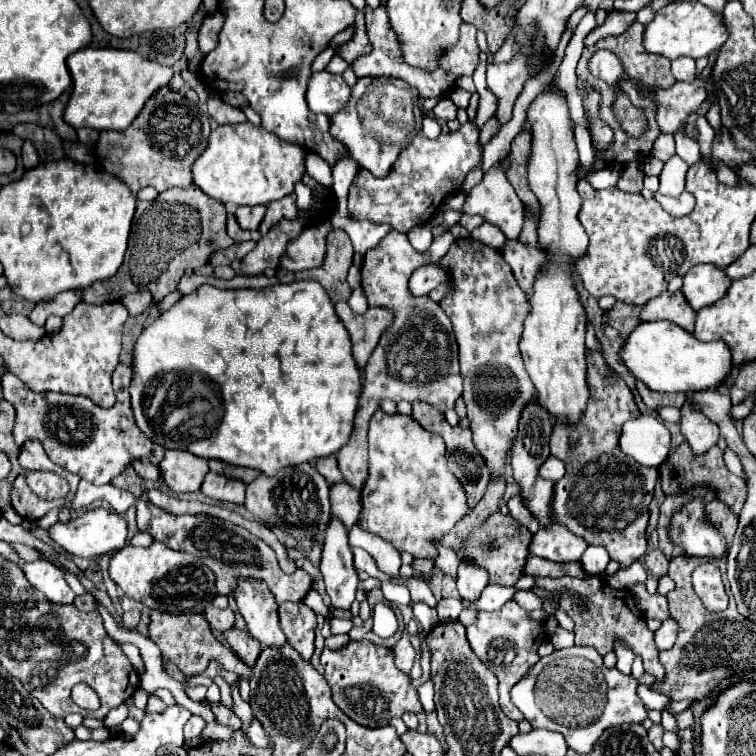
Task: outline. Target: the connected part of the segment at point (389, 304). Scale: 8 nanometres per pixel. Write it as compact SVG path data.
M390 231L376 247L372 247L364 255L362 289L364 289L364 295L368 299L368 305L370 307L390 309L394 313L394 321L382 333L374 353L370 355L370 359L368 359L368 363L364 367L364 391L362 391L360 407L358 407L358 413L356 413L356 419L354 419L354 431L350 433L348 443L336 455L338 457L338 467L342 469L344 479L356 489L360 489L364 485L366 475L368 475L368 443L366 443L368 421L374 415L374 411L380 409L380 401L382 399L390 399L394 403L398 403L398 401L410 401L410 403L412 401L424 401L424 403L430 403L438 411L444 413L444 411L452 409L454 401L462 395L462 377L460 377L460 369L458 369L458 343L456 343L456 337L454 337L454 331L452 331L452 323L450 323L448 315L442 311L442 307L438 303L434 303L428 295L422 295L422 297L412 295L410 287L408 287L412 271L422 267L424 263L440 261L448 253L452 243L454 243L454 237L450 233L446 233L442 237L434 237L434 241L432 241L428 251L418 253L414 247L410 247L408 237L404 233Z

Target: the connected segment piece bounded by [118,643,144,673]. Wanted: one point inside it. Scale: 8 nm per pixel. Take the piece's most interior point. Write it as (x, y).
(130, 651)

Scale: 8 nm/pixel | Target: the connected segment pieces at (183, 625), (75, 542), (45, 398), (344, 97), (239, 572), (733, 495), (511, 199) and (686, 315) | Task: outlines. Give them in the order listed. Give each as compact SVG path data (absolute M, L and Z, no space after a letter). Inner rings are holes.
M152 611L152 623L150 623L150 639L160 647L162 659L172 661L184 675L191 677L194 673L200 673L210 661L219 661L223 667L229 671L236 672L242 678L247 678L252 674L246 664L244 664L230 649L226 649L210 631L206 619L198 613L190 615L172 615L172 613L158 613Z
M90 509L84 515L68 521L68 523L56 523L50 529L50 537L68 553L76 557L92 559L96 555L104 555L110 551L116 551L126 545L128 541L128 523L124 517L118 517L118 513L108 509Z
M118 363L113 375L112 385L116 395L116 405L110 409L102 409L96 407L96 403L92 403L88 397L82 395L68 395L68 393L34 393L32 389L28 389L16 375L12 373L4 373L2 375L2 387L4 387L4 399L8 403L12 403L16 407L16 425L14 425L14 441L18 447L24 445L24 441L28 439L38 439L46 451L46 455L60 465L62 469L80 475L82 479L94 483L94 485L106 485L110 483L114 477L118 477L120 473L124 473L124 469L128 465L132 465L138 459L146 459L154 465L158 465L166 453L166 447L154 443L152 439L148 439L142 431L138 431L138 425L134 421L132 415L132 407L130 407L130 381L132 381L134 369L132 365L124 365Z
M320 71L320 73L314 73L308 81L306 101L312 113L334 115L346 107L350 93L352 89L342 75Z
M144 499L136 501L136 509L138 509L136 517L140 531L148 531L156 541L168 545L170 549L204 557L208 561L208 567L216 575L216 589L222 595L228 595L234 589L236 577L264 579L270 591L274 593L276 601L300 601L306 597L306 593L312 587L310 575L304 573L302 569L294 571L292 575L286 575L278 567L274 551L244 527L238 527L230 521L222 521L210 515L170 515L168 511L162 511L152 503L144 503Z
M678 445L678 449L668 457L668 461L662 467L658 467L658 471L660 471L664 495L678 495L678 493L688 491L696 483L706 483L706 487L714 491L718 501L724 501L732 509L734 515L740 515L740 509L746 501L746 481L726 469L724 459L722 459L722 449L718 445L714 445L702 459L694 459L688 445Z
M498 163L470 189L464 213L482 215L488 223L500 227L508 239L518 239L524 225L524 205L504 171L498 171Z
M664 291L662 295L658 295L658 299L650 299L650 303L644 305L644 311L640 317L642 317L642 321L666 319L692 333L694 321L696 321L696 311L692 307L688 307L686 297L680 291L676 291L676 293Z

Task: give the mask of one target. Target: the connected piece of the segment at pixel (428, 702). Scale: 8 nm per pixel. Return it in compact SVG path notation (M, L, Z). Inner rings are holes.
M432 681L424 683L418 687L418 693L420 693L420 703L422 703L422 709L426 715L430 715L434 711L434 705L432 705Z

